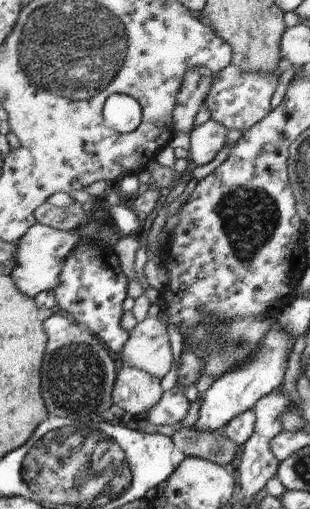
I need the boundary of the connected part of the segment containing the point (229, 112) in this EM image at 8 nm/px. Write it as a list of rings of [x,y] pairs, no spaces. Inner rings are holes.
[[[283,58],[278,63],[278,69],[274,73],[242,71],[236,65],[229,64],[228,67],[222,69],[216,75],[216,81],[212,85],[212,89],[207,97],[207,104],[204,107],[210,112],[211,119],[224,125],[227,131],[238,129],[238,131],[244,133],[271,113],[272,95],[278,89],[280,75],[288,67],[291,67],[291,64]]]

